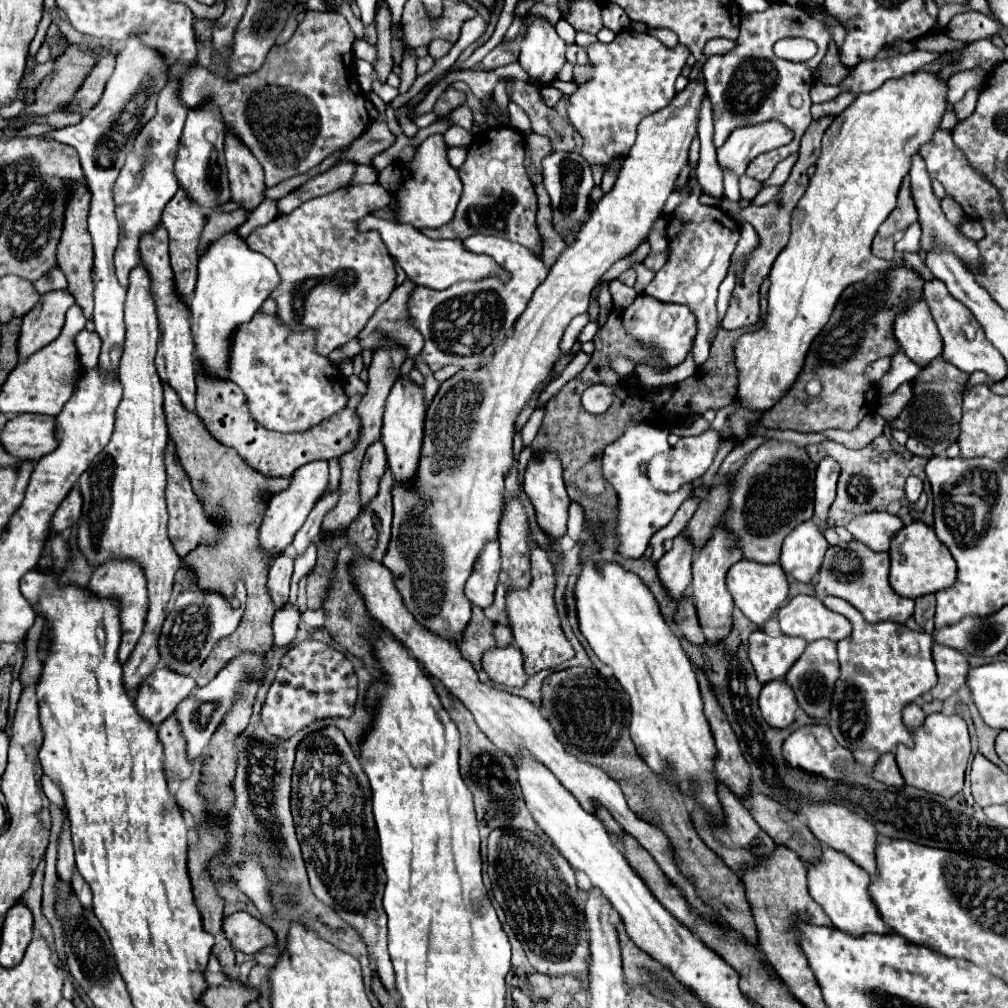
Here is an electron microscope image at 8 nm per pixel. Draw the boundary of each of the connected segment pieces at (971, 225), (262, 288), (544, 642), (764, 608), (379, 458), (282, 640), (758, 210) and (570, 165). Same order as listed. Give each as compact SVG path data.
M967 221L959 228L965 237L976 242L985 236L984 229L978 221Z
M236 230L222 234L220 240L212 242L208 250L198 260L198 282L194 298L190 298L192 312L192 336L196 344L196 360L204 366L208 374L226 378L228 374L228 338L234 328L248 322L262 302L278 286L280 276L272 260L264 254L248 248L244 238Z
M532 542L530 546L530 562L532 562L530 586L526 590L512 588L506 594L506 618L512 626L514 644L524 654L524 670L528 676L544 668L556 668L558 664L574 656L574 650L560 628L560 618L554 604L554 584L556 584L554 566L550 564L546 550L542 550L536 542Z
M746 558L736 562L728 570L726 586L728 586L728 592L734 598L734 604L756 626L764 626L788 596L788 580L786 580L786 574L784 574L780 564L760 564L760 562L752 562L752 560L746 560Z
M376 440L376 444L372 444L366 450L364 462L362 462L362 472L360 472L360 496L362 496L362 506L368 504L368 500L376 494L378 490L378 482L380 476L384 474L388 462L386 462L386 454L384 454L384 446L380 440Z
M286 602L282 608L276 610L272 620L272 636L274 636L272 650L292 644L298 632L298 622L300 622L300 608L296 604Z
M822 116L822 118L814 120L814 122L808 126L808 130L806 130L806 134L804 134L804 138L802 138L800 152L798 152L798 154L800 154L800 156L798 156L798 162L794 164L794 168L792 168L786 184L782 186L782 192L780 192L776 198L772 198L768 204L764 204L764 206L752 206L752 204L750 204L750 206L746 206L746 208L740 210L740 202L730 202L728 198L726 198L724 202L720 202L720 208L722 208L728 216L736 218L738 222L750 222L750 224L756 228L758 236L760 236L760 246L752 252L746 270L742 270L742 272L738 274L736 288L734 288L734 292L732 292L730 306L728 306L726 316L724 316L724 320L722 320L722 328L724 328L724 330L734 330L734 328L742 328L742 326L750 326L750 324L758 322L758 314L760 314L758 288L760 288L764 276L768 276L768 272L770 272L776 256L782 252L782 248L784 248L784 246L788 244L788 240L790 240L790 218L792 218L792 212L796 210L798 200L804 196L804 192L806 192L806 188L808 188L808 174L806 174L806 170L808 170L808 166L816 164L816 160L818 160L818 156L820 156L820 140L822 140L822 134L824 134L824 130L830 126L832 120L834 120L834 116Z
M552 152L542 162L544 186L552 200L552 226L560 236L570 234L574 228L584 224L584 216L590 204L590 192L594 186L590 164L578 152Z

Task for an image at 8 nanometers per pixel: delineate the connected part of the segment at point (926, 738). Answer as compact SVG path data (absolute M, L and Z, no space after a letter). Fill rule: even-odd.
M930 714L924 724L914 730L914 748L906 748L904 744L896 750L896 762L902 772L904 784L940 794L944 798L952 798L964 788L964 770L970 756L970 736L966 722L958 716L946 714Z

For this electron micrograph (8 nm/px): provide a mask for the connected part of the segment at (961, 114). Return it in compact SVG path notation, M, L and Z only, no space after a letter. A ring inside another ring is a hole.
M970 90L960 102L956 102L956 106L952 106L952 110L954 110L958 120L964 120L964 118L968 118L974 112L976 98L978 98L978 90Z

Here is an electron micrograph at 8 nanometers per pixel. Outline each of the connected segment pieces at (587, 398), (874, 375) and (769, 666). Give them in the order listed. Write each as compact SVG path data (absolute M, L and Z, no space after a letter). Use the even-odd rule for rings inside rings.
M596 384L590 386L588 390L584 390L582 394L582 406L590 412L590 414L602 414L608 410L608 406L612 404L612 388Z
M890 358L876 360L867 366L865 375L873 384L877 384L882 378L882 374L888 370L888 366L890 366Z
M756 630L750 634L750 662L756 670L756 676L762 684L784 678L790 666L802 656L808 642L804 638L788 638L780 634L778 638L768 636L764 630Z

